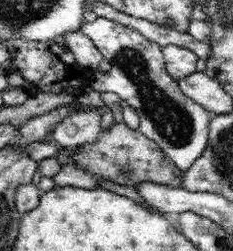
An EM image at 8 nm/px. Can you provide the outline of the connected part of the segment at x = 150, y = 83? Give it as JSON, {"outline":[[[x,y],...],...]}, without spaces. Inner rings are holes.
{"outline":[[[97,17],[93,19],[93,22],[83,23],[80,30],[95,43],[97,50],[102,52],[103,57],[111,64],[111,69],[108,72],[104,74],[96,73],[92,77],[91,87],[99,93],[112,92],[118,94],[139,115],[141,125],[138,129],[141,134],[154,140],[179,170],[189,170],[189,167],[193,166],[193,162],[205,152],[205,146],[207,146],[209,138],[209,112],[185,95],[178,88],[176,82],[169,77],[164,55],[162,54],[164,47],[149,40],[137,30],[104,17]]]}

